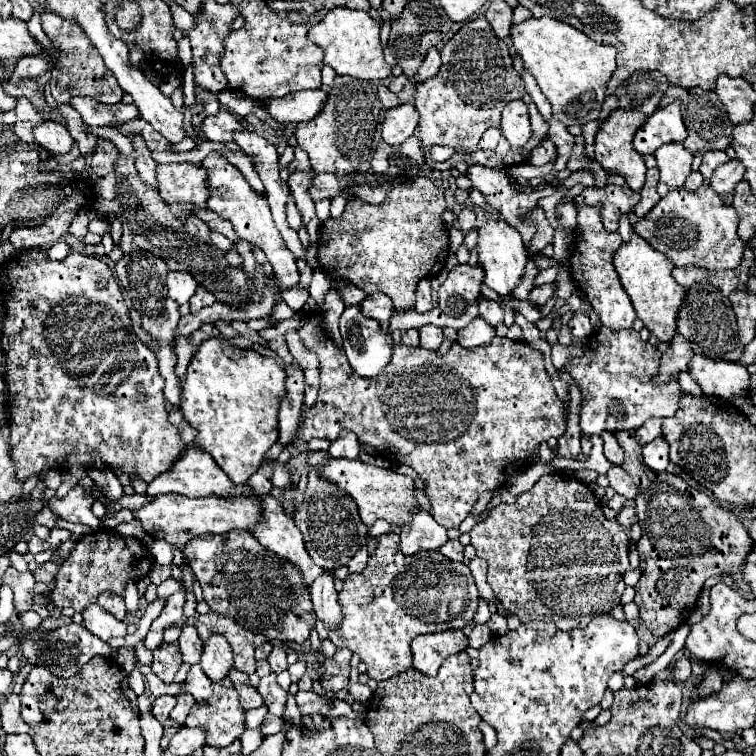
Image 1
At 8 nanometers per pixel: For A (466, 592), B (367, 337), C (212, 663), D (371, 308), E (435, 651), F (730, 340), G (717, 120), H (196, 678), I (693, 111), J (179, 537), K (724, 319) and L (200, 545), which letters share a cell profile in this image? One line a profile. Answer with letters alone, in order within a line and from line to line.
A
B
C
D
E
F K
G I
H
J
L

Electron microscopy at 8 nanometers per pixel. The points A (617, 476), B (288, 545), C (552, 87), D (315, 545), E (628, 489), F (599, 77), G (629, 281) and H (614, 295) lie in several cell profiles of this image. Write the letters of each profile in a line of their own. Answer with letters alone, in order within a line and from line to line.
A E
B
C F
D
G
H

